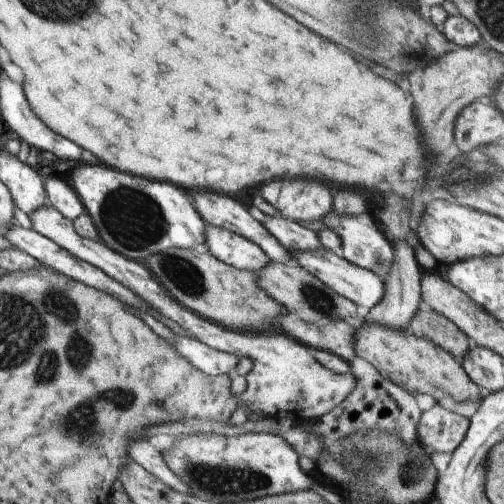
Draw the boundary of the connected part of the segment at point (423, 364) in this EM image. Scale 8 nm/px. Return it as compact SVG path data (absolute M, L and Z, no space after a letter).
M360 322L359 326L355 327L355 336L353 336L353 352L355 352L356 356L360 359L363 359L365 362L369 363L372 368L375 368L375 370L383 376L384 379L387 379L389 382L392 382L392 384L397 384L403 391L406 391L410 394L429 394L428 401L423 402L424 404L428 404L430 402L437 403L439 400L443 400L443 398L451 398L451 400L455 400L455 402L465 402L465 400L478 400L479 398L479 389L478 385L473 384L471 380L469 380L469 377L465 374L465 371L463 370L463 367L460 365L458 361L455 360L449 352L445 352L443 348L439 348L437 344L433 344L431 340L425 340L423 336L413 336L412 332L408 329L406 330L395 330L395 328L389 328L389 326L379 326L379 324L369 324L369 322Z

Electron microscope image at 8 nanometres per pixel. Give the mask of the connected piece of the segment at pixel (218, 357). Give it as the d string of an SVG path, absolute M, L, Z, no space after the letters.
M178 335L171 342L175 352L185 358L193 368L199 368L199 371L205 374L219 376L220 374L230 375L239 361L233 353L219 352L213 348L206 347L205 344L197 340L191 340L187 336Z

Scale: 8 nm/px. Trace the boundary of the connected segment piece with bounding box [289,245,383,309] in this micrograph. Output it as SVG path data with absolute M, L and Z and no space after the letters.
M320 245L317 250L305 250L305 252L297 252L297 250L289 250L291 259L295 261L301 268L304 268L311 276L315 276L327 288L334 290L339 296L350 300L356 306L365 306L371 308L381 298L383 293L383 281L371 270L361 268L357 264L351 264L339 254L322 248Z

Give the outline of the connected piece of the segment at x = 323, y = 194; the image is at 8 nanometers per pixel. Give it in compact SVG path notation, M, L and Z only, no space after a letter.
M271 180L261 188L261 198L296 223L322 220L332 207L331 192L311 180Z

